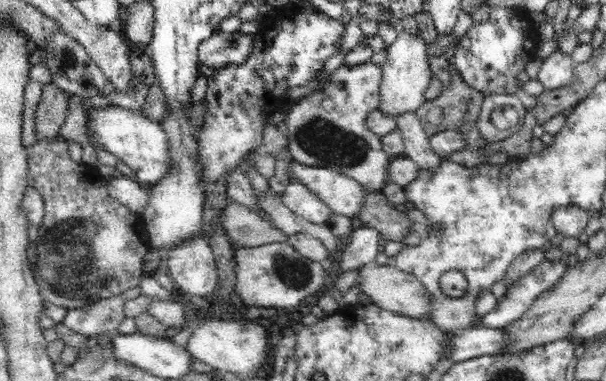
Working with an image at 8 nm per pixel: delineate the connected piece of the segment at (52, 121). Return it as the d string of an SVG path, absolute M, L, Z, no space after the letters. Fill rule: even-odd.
M53 82L43 86L41 101L36 107L37 141L56 141L61 125L69 114L70 95Z

